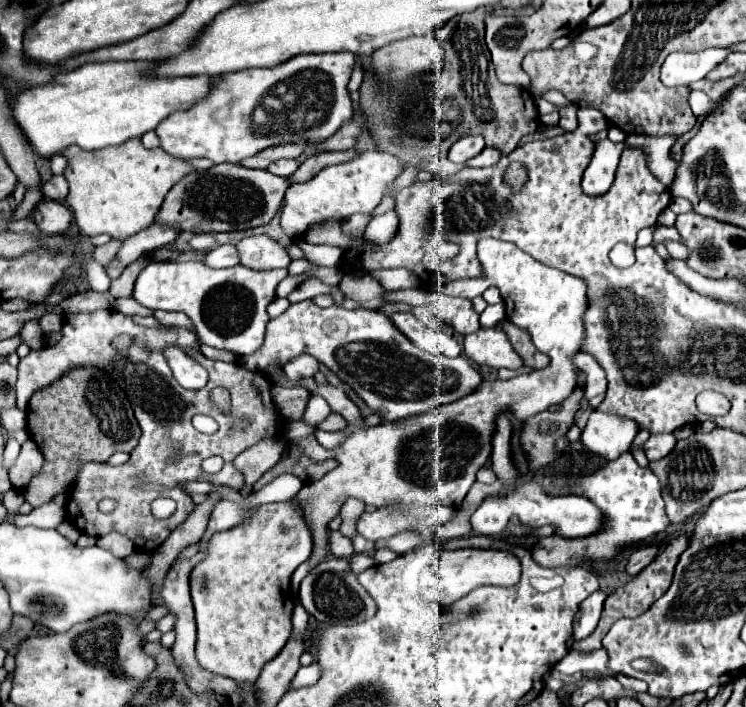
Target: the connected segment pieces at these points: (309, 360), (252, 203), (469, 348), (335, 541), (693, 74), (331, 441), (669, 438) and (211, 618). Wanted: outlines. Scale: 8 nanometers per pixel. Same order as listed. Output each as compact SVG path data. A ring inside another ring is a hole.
M300 354L296 356L296 360L290 360L288 364L282 366L282 370L286 372L286 376L290 380L300 380L300 378L308 378L314 376L318 372L318 360L308 356L308 354Z
M216 164L210 170L198 170L182 178L168 194L156 216L156 222L166 226L176 226L184 232L232 232L232 230L248 230L260 224L268 224L274 214L280 210L284 200L284 192L292 182L282 176L274 176L268 170L252 170L240 164Z
M500 326L480 328L474 334L464 336L464 354L474 360L476 364L490 366L490 368L522 368L522 358L514 352L508 336L502 332Z
M332 532L330 534L330 552L338 558L350 558L354 554L354 546L352 540L342 536L340 532Z
M708 48L702 52L674 52L666 58L660 80L664 86L690 86L728 58L730 48Z
M347 425L340 432L324 432L324 430L316 430L314 432L314 436L316 436L316 440L324 446L324 448L336 448L346 436L349 436L354 431L353 426Z
M654 434L644 444L644 452L648 460L660 460L662 456L668 456L668 452L672 452L674 446L676 446L674 434Z
M278 502L256 508L248 522L216 532L206 544L208 556L190 576L198 622L196 658L206 670L234 678L246 690L292 634L294 598L286 586L294 570L308 560L312 536L296 504Z

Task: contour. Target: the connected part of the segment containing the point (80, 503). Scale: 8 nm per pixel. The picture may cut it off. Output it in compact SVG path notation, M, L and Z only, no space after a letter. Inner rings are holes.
M96 310L96 312L86 312L86 314L70 314L64 318L66 324L62 326L62 338L58 340L56 346L46 348L46 350L36 350L30 352L26 358L20 358L18 364L18 382L16 382L16 394L18 394L18 408L26 410L26 404L30 396L52 384L58 376L68 372L70 368L76 366L96 366L108 372L120 388L128 394L128 400L134 408L136 420L142 428L142 438L138 446L132 450L130 460L124 466L112 468L110 464L84 464L80 470L76 484L72 488L72 498L68 502L68 516L72 518L72 524L86 534L92 536L104 536L110 532L124 534L130 538L138 550L144 552L154 552L160 544L166 542L166 538L176 530L184 520L190 516L194 510L194 502L190 496L186 500L176 500L182 488L178 484L194 482L194 480L206 480L212 484L222 484L230 488L242 488L244 486L244 476L242 472L234 466L234 458L264 440L274 433L274 437L279 438L284 430L284 418L276 410L276 404L272 402L272 382L270 378L262 372L252 372L244 368L240 362L218 362L210 360L200 352L198 336L190 328L146 328L138 326L132 322L130 316L120 314L116 310ZM118 334L130 334L134 338L134 344L128 350L116 350L112 348L112 338ZM168 344L178 344L182 346L196 362L200 362L208 374L210 380L202 390L186 390L182 388L172 374L168 372L166 358L162 356L162 350ZM222 386L230 392L230 412L224 414L212 400L210 400L210 390ZM194 414L206 414L212 416L218 422L218 432L214 434L202 434L192 426L192 416ZM242 418L250 420L250 426L242 430L240 434L230 434L232 424L240 422ZM208 456L222 456L224 458L224 468L218 474L206 474L200 464ZM170 458L178 458L176 464L168 464ZM166 496L176 500L178 508L176 512L166 518L166 520L156 520L150 512L150 502ZM102 498L112 498L116 500L116 510L110 514L98 512L98 502Z

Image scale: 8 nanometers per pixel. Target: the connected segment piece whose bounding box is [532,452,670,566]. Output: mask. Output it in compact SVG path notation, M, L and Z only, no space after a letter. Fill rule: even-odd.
M630 452L622 454L614 462L606 462L604 466L596 466L590 474L574 474L574 476L558 476L562 484L570 486L570 492L576 496L590 498L604 514L606 528L600 534L588 538L560 538L550 536L538 540L532 548L534 560L542 566L578 566L586 558L592 560L610 560L622 548L636 544L644 538L652 538L664 532L670 526L670 520L664 510L664 500L660 496L660 482L652 474L650 468L640 468Z

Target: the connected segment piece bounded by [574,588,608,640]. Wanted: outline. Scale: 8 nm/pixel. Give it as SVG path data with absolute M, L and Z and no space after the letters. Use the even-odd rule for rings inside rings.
M600 588L600 590L596 590L594 594L590 594L590 596L580 604L580 610L578 610L576 618L574 618L574 640L582 640L582 638L590 636L592 630L596 630L606 596L608 596L608 594Z

